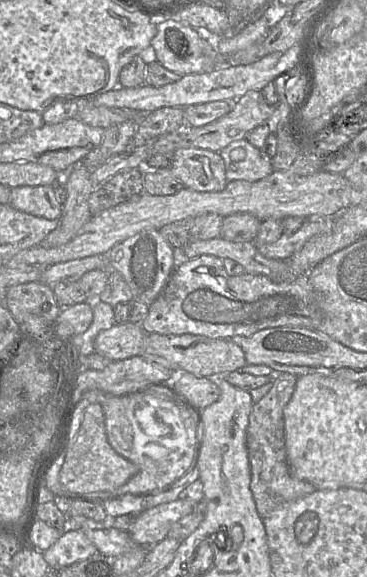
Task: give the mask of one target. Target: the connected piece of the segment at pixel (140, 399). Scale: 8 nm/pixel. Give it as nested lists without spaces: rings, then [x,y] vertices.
[[[135,392],[119,396],[106,394],[101,400],[101,406],[104,411],[106,435],[110,445],[118,454],[135,464],[138,471],[124,485],[115,490],[84,493],[82,495],[97,497],[100,501],[125,494],[142,495],[167,488],[182,476],[188,475],[194,464],[198,446],[196,428],[190,415],[165,396],[149,393]]]

